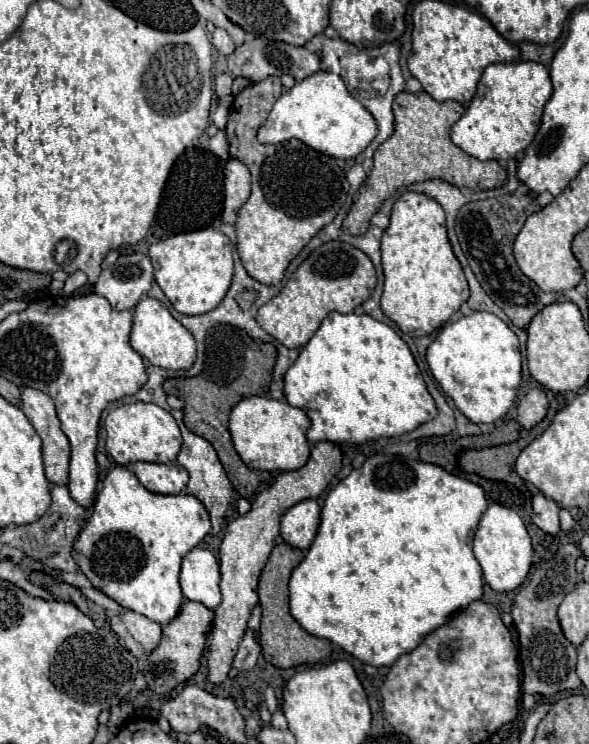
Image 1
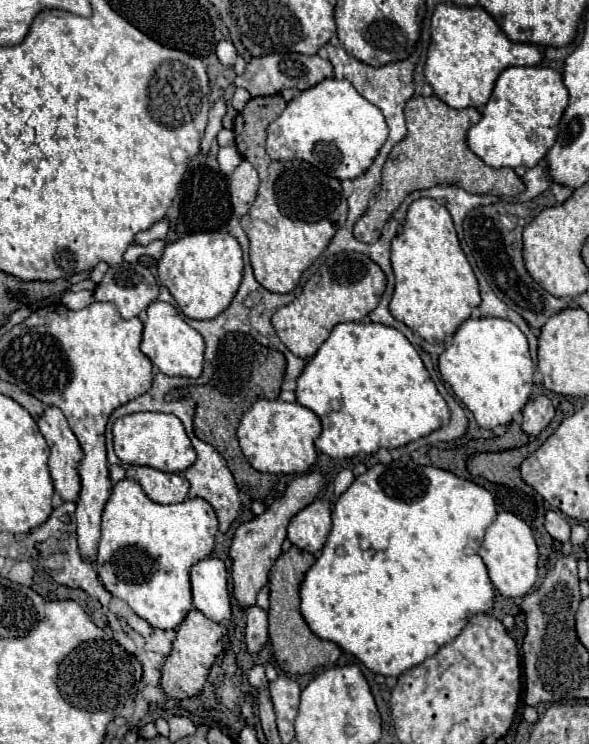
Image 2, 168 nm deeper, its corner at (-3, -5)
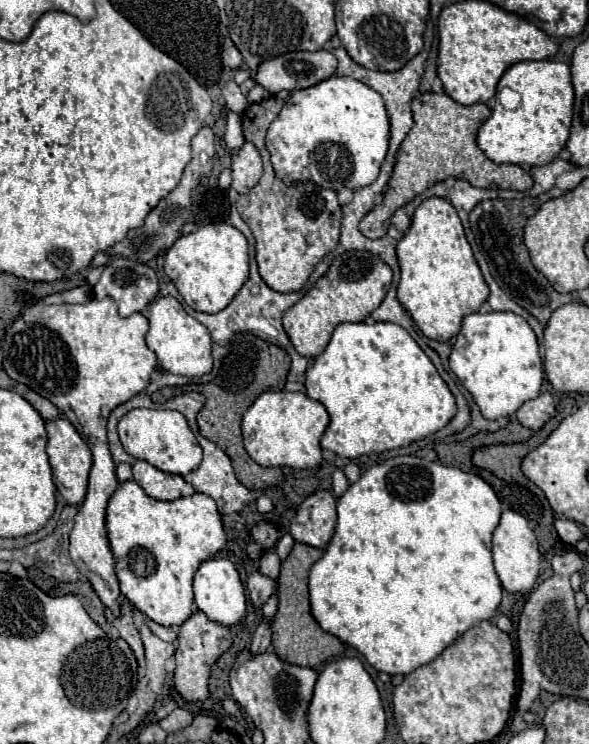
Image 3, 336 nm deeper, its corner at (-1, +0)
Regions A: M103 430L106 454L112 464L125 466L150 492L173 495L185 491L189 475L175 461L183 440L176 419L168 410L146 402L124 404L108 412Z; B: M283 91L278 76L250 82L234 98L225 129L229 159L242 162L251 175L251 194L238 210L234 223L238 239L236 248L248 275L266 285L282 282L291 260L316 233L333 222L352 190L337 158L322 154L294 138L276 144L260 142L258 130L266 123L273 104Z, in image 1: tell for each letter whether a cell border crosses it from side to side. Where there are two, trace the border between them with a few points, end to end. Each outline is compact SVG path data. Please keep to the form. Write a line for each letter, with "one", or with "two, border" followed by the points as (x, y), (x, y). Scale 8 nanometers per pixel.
A: two, border (175, 461), (160, 463), (139, 460), (124, 465)
B: one

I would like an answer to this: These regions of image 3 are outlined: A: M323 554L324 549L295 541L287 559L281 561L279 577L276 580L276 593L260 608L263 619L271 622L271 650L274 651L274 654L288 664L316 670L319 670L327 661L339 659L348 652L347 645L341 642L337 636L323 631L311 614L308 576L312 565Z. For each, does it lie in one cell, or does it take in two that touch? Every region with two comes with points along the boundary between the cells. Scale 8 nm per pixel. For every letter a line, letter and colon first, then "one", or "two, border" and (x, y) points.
A: two, border (276, 593), (276, 611), (271, 621)

